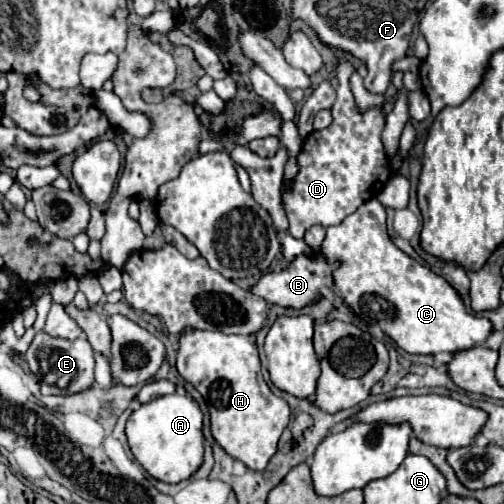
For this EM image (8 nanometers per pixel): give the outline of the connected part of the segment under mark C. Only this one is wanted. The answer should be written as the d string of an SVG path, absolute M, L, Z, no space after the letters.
M370 198L340 224L330 226L320 250L330 262L342 262L334 284L350 310L360 320L378 324L402 350L410 354L454 354L490 338L492 322L488 318L470 314L460 294L442 276L418 264L390 240L386 208L378 198Z

